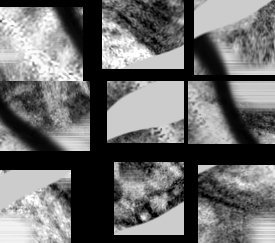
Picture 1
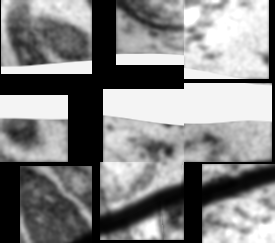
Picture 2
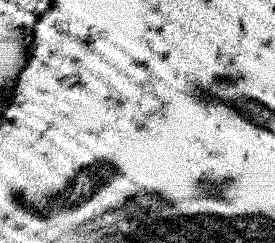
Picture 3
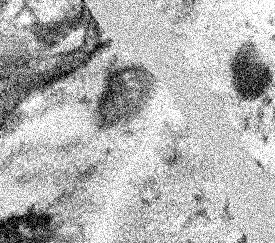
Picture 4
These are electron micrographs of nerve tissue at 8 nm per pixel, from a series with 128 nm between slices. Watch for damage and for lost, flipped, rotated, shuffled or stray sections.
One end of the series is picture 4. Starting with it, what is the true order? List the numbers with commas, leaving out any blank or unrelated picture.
4, 3, 2, 1

